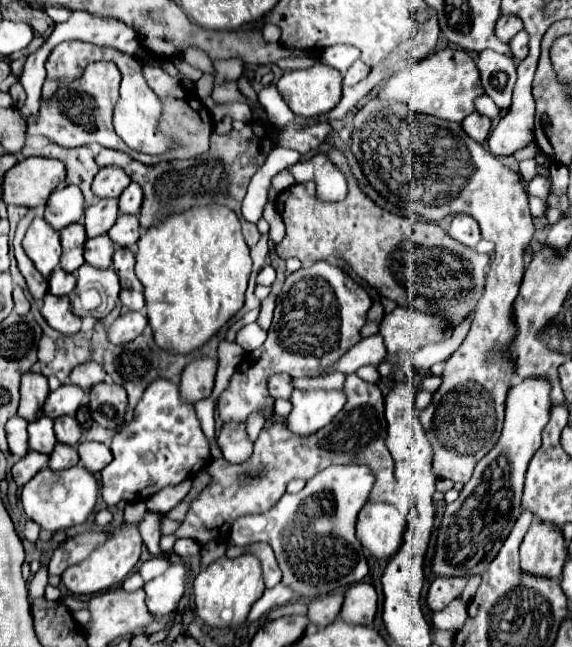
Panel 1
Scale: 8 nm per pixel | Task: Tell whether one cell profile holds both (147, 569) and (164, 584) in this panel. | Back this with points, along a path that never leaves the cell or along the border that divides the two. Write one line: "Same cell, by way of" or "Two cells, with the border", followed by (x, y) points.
Two cells, with the border (144, 582), (149, 582), (151, 579), (165, 573), (170, 567), (170, 563)

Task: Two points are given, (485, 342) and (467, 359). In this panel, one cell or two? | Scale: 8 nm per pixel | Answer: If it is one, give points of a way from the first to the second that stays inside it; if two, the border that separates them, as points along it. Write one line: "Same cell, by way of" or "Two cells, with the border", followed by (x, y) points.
Same cell, by way of (477, 353)

